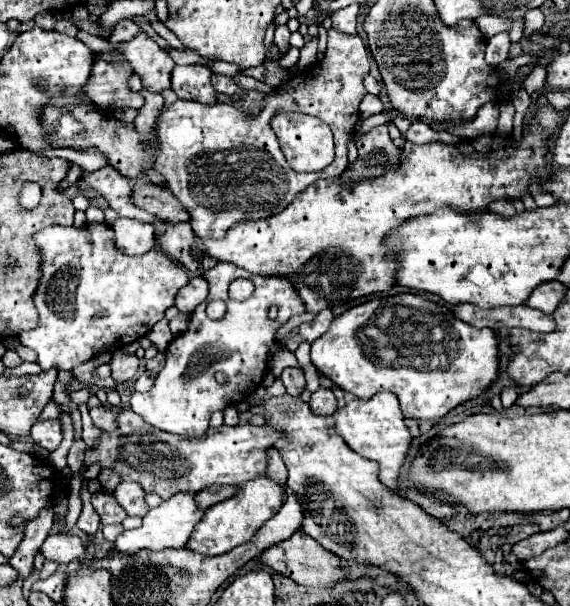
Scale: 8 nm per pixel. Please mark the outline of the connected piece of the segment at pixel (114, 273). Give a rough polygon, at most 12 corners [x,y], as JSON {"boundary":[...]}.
{"boundary":[[106,223],[34,239],[44,371],[122,349],[174,305],[186,271],[122,255]]}

